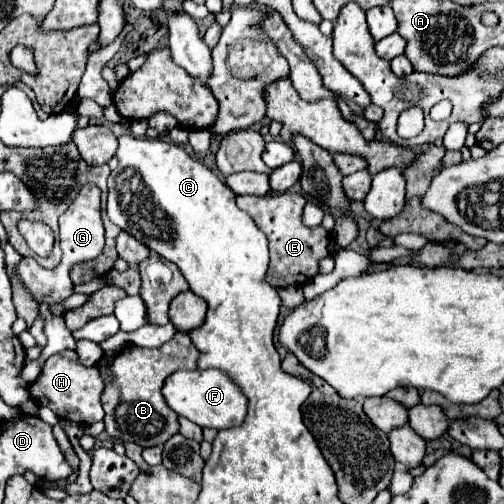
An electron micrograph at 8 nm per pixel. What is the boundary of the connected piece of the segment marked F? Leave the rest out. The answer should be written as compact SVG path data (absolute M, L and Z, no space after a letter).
M179 370L173 372L163 386L163 396L171 410L175 410L179 416L189 418L191 422L199 424L201 428L231 428L239 426L245 420L247 414L247 400L239 392L239 386L231 382L231 378L225 372L219 370Z

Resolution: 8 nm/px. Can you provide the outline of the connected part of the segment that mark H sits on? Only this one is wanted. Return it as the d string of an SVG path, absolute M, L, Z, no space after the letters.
M63 350L53 354L51 358L47 358L41 374L37 376L37 380L33 384L29 384L29 392L31 398L39 404L39 406L49 406L59 418L77 422L77 424L93 424L103 420L105 412L101 406L101 394L103 394L105 382L99 376L97 366L83 366L79 362L79 356L75 350Z

